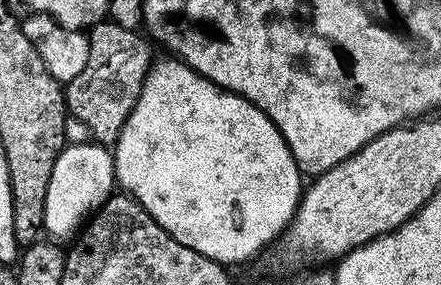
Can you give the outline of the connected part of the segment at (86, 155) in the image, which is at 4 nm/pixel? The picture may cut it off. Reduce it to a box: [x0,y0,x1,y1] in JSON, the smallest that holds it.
[43,143,117,239]

